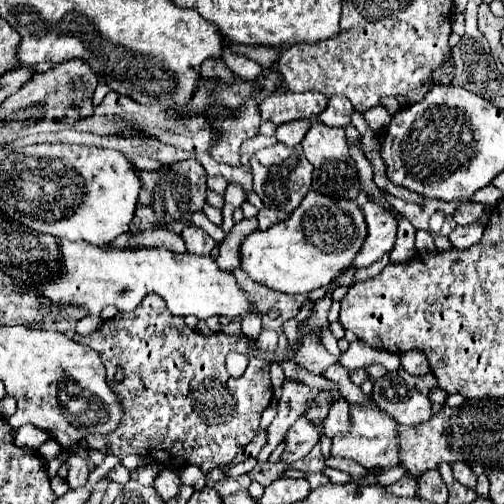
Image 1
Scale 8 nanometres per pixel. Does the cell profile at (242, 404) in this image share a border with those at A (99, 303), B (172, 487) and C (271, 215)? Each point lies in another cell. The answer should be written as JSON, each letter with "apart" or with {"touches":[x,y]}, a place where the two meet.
{"A":{"touches":[162,301]},"B":{"touches":[170,468]},"C":"apart"}

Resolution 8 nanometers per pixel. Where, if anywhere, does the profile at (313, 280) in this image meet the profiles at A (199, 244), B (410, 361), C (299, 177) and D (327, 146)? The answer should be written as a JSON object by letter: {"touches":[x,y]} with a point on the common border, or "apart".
{"A":"apart","B":"apart","C":{"touches":[299,203]},"D":{"touches":[330,196]}}

